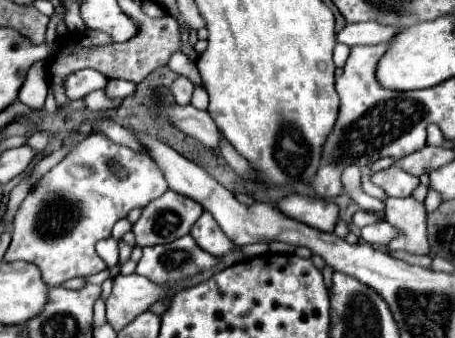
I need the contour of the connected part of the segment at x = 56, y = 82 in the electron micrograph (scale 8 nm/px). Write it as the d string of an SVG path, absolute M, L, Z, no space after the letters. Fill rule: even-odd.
M162 17L162 19L146 19L146 23L140 25L140 31L126 43L112 43L108 47L100 47L100 49L92 49L86 51L80 47L80 35L74 35L74 43L62 43L58 49L58 73L50 73L50 81L54 85L54 93L56 93L56 103L64 105L68 103L68 97L64 95L62 89L62 81L68 73L84 69L78 65L96 65L92 69L98 69L100 73L104 73L110 79L126 79L132 83L140 83L148 73L152 73L154 69L168 65L170 55L182 51L182 41L180 41L180 27L172 17Z

